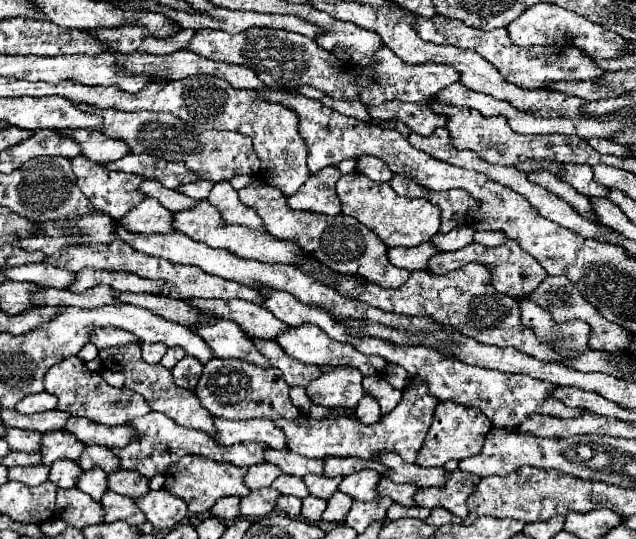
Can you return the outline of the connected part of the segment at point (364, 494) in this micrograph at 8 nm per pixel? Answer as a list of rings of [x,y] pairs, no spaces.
[[[361,470],[359,474],[349,474],[347,478],[343,478],[341,482],[341,492],[349,494],[351,498],[359,500],[359,502],[371,502],[379,496],[377,486],[379,486],[381,474],[375,470]]]

